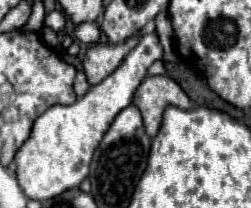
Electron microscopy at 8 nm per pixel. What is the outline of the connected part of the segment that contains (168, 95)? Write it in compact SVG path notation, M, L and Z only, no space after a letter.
M168 75L146 77L136 89L132 103L140 109L140 113L144 111L144 131L148 137L154 137L158 133L166 105L176 105L180 109L192 107L192 101L188 99L188 95Z

